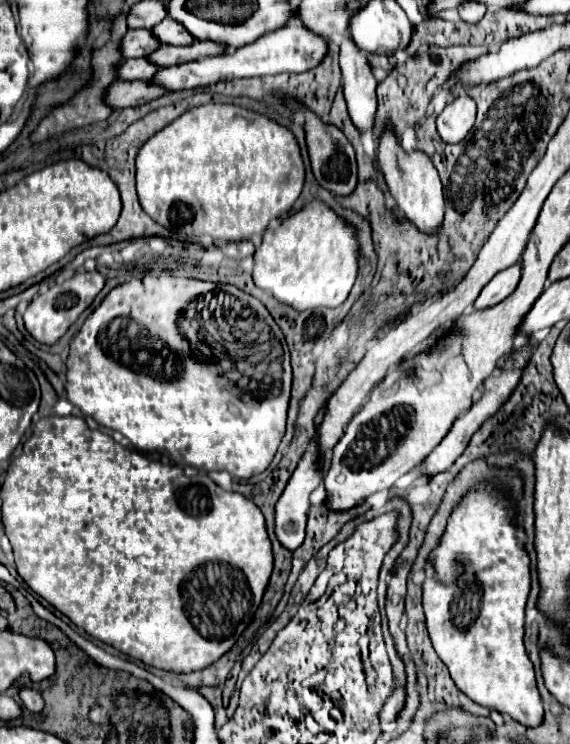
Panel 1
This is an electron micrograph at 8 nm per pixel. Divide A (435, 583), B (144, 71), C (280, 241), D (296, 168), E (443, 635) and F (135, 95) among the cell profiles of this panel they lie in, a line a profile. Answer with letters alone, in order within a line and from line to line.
A E
B
C
D
F

